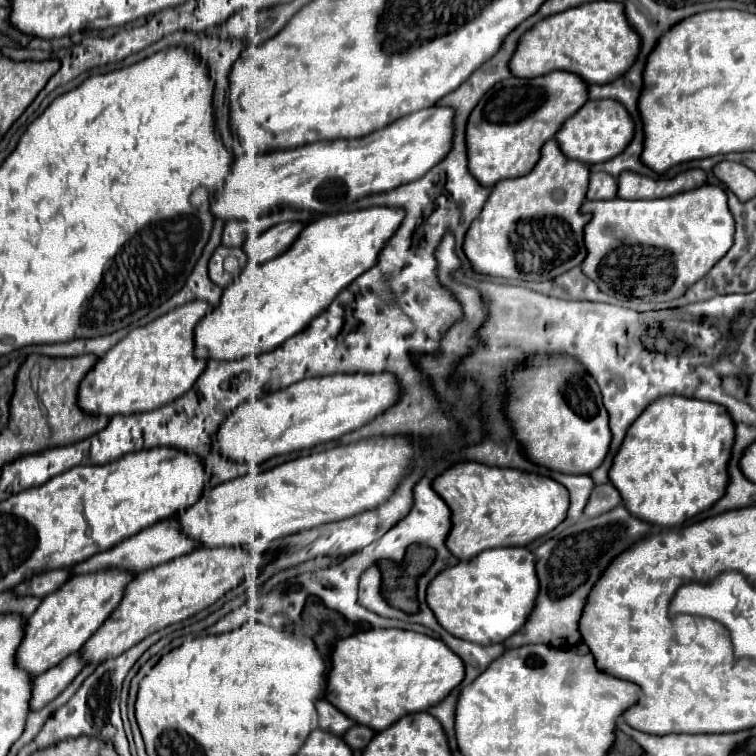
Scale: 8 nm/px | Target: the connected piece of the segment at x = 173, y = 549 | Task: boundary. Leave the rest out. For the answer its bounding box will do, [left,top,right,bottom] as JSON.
[72,519,198,575]

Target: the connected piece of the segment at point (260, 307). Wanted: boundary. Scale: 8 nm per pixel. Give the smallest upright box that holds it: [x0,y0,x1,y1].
[196,205,404,361]

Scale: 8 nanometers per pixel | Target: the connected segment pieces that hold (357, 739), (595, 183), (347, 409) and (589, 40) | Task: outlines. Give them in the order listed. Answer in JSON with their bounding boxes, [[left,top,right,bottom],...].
[[344,725,374,749],[586,173,618,199],[216,371,400,465],[510,1,642,85]]

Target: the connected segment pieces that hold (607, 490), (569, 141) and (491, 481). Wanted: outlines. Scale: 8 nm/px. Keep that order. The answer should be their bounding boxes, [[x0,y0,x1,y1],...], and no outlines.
[[584,483,622,517],[556,99,634,165],[434,461,570,561]]

